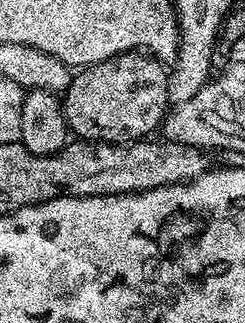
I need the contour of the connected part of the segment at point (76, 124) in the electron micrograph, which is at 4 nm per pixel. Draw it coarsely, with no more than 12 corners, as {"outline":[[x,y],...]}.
{"outline":[[128,52],[80,69],[67,129],[130,144],[169,113],[164,63]]}

